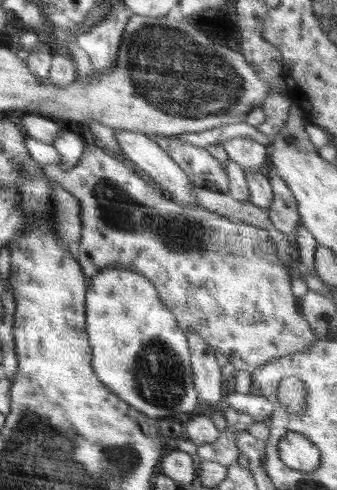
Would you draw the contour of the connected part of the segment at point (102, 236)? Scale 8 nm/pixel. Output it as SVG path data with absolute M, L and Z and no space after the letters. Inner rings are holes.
M87 142L85 144L85 150L83 150L83 156L81 160L75 164L75 168L72 170L63 171L57 165L43 165L42 172L47 180L56 182L60 186L63 186L67 191L73 193L79 201L81 201L81 240L75 248L75 258L81 266L83 274L86 276L86 280L89 282L92 276L95 276L97 272L105 270L107 268L125 268L141 276L145 276L147 280L151 280L151 284L155 286L157 294L161 296L163 304L173 312L177 325L182 328L184 332L193 330L195 334L199 334L215 353L221 352L225 355L225 358L229 360L234 366L234 370L245 370L249 374L253 375L255 370L259 370L263 364L267 364L269 360L275 358L283 358L283 356L291 356L291 354L297 354L297 352L305 352L309 350L318 338L315 332L310 328L309 322L305 319L305 315L301 312L301 309L297 307L297 297L291 290L292 284L287 270L289 266L283 263L277 253L275 253L275 245L269 237L267 229L261 229L257 225L248 223L247 221L240 221L239 219L231 219L225 215L211 212L205 207L187 207L177 203L173 199L165 199L163 192L159 189L155 190L152 186L149 186L145 180L142 180L138 175L132 172L129 166L124 165L119 160L111 158L104 149L97 147L93 142Z

